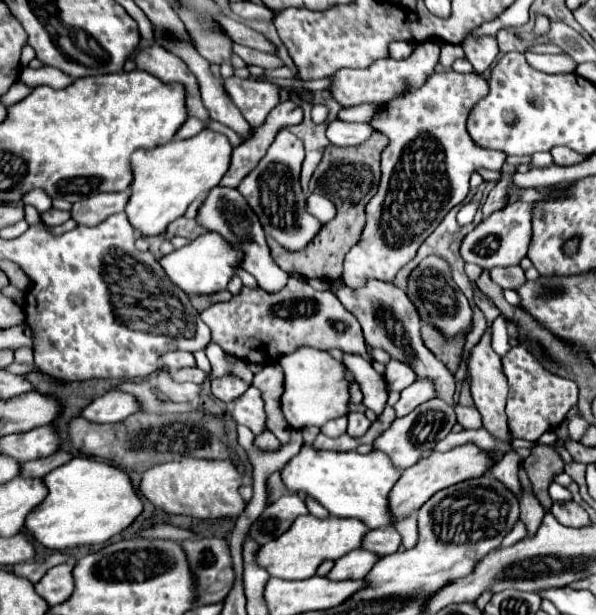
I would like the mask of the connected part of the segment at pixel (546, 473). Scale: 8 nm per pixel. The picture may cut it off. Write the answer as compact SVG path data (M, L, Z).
M535 446L531 450L531 456L523 460L523 468L533 484L533 490L537 494L537 498L541 500L541 504L545 504L547 508L551 508L547 488L551 486L555 476L559 476L563 472L563 466L565 464L559 458L559 454L549 446Z

